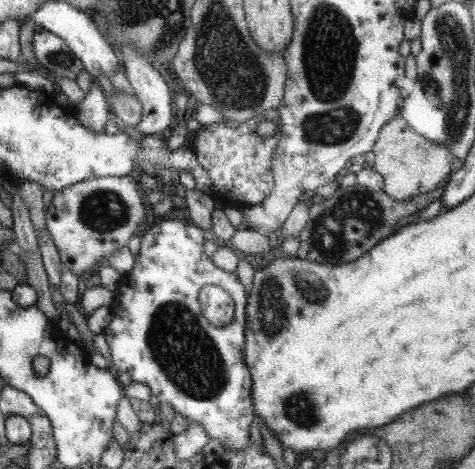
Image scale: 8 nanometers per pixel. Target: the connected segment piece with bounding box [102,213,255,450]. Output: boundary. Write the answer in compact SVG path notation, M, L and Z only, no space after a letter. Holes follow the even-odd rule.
M189 214L178 220L163 220L160 224L150 226L141 236L141 249L136 255L133 269L128 274L128 281L122 286L118 286L115 293L115 304L111 306L112 316L110 323L103 330L106 336L106 342L110 347L112 354L113 368L120 372L127 380L146 384L150 387L151 394L154 394L158 400L171 404L176 412L185 416L190 421L199 422L210 438L219 440L226 448L230 450L245 450L250 444L250 424L254 422L254 401L252 399L253 379L249 365L246 363L246 330L247 330L247 303L250 297L245 289L245 286L240 282L238 273L236 271L230 272L230 276L226 276L225 270L220 270L217 266L212 264L212 260L204 254L202 250L204 246L204 232L196 226L196 223L190 219ZM208 285L221 286L226 292L230 294L234 302L234 318L231 323L217 327L203 315L202 306L199 304L199 292L202 288Z

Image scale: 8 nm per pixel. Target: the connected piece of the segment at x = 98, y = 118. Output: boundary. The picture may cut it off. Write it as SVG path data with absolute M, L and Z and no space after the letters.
M93 78L90 90L86 92L86 98L75 106L76 117L93 131L105 133L104 126L109 119L109 105L106 97L97 79Z

